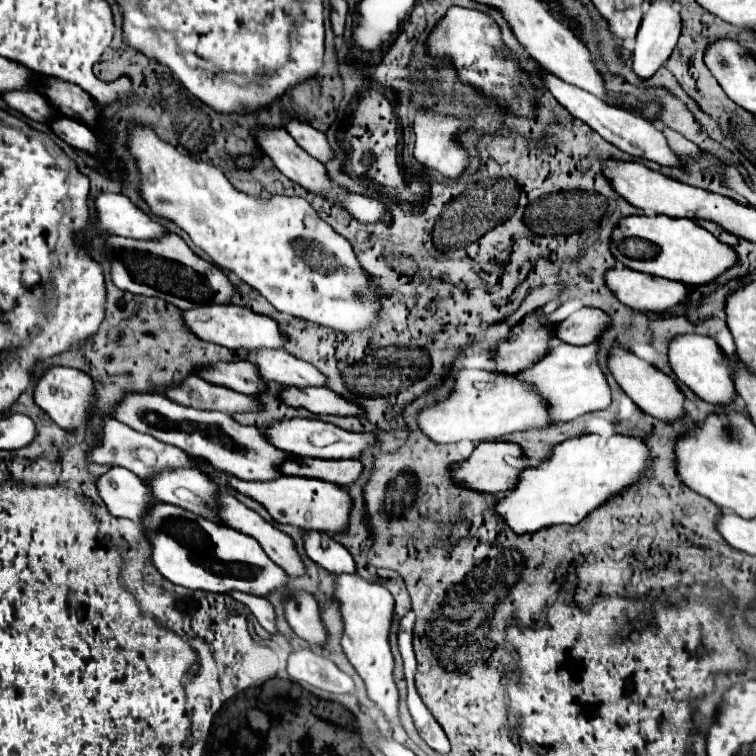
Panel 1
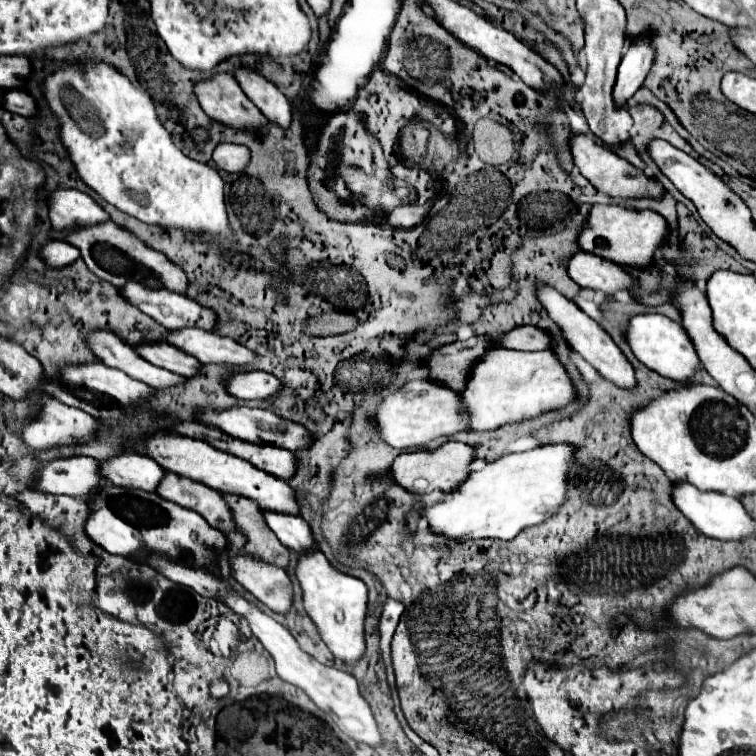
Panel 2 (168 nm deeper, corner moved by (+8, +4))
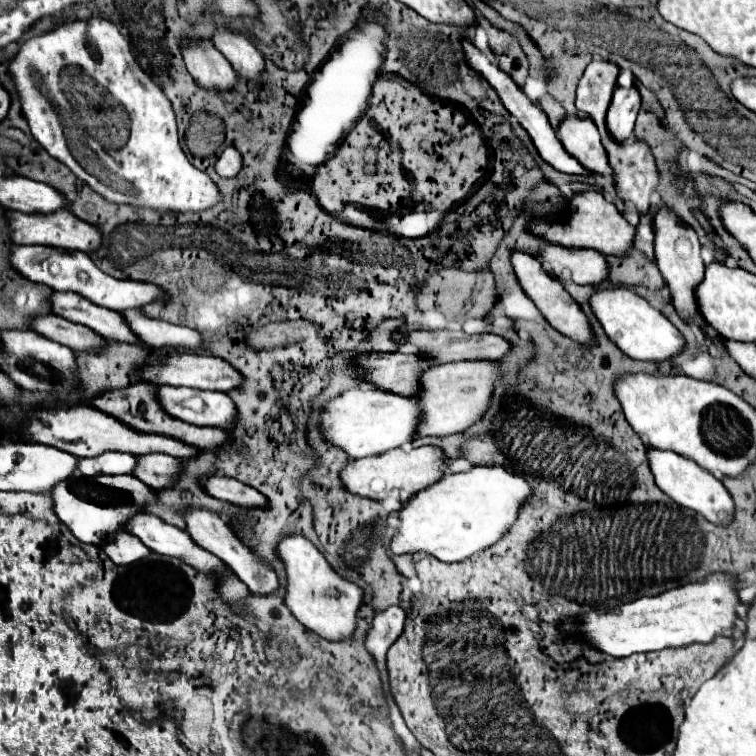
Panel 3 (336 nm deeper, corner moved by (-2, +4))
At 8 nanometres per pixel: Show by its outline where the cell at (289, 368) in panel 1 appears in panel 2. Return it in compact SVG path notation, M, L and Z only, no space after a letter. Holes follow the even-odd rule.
M181 328L169 332L165 338L167 344L173 348L197 358L199 362L213 362L213 364L231 364L243 366L255 360L255 352L237 344L231 338L201 330L201 328Z

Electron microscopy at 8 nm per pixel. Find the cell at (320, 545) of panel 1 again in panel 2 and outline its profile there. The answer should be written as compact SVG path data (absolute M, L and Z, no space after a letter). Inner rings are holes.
M261 510L265 524L275 532L275 536L281 540L281 544L301 552L301 548L317 548L311 528L301 516L273 512L273 510Z

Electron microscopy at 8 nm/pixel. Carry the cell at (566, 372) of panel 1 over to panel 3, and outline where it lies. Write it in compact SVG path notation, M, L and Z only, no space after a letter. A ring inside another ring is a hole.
M461 360L447 362L439 366L431 366L423 376L423 394L419 396L423 402L423 422L419 436L449 436L459 434L483 420L487 414L491 400L495 396L495 388L501 372L499 360Z

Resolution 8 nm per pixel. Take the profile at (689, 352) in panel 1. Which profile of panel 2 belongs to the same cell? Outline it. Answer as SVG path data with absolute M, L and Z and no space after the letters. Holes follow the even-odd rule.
M635 314L635 316L631 316L627 322L625 338L627 338L631 352L637 356L637 360L665 378L689 382L691 376L695 374L695 370L699 368L699 356L697 356L691 340L685 336L685 330L677 322L669 320L663 314Z

